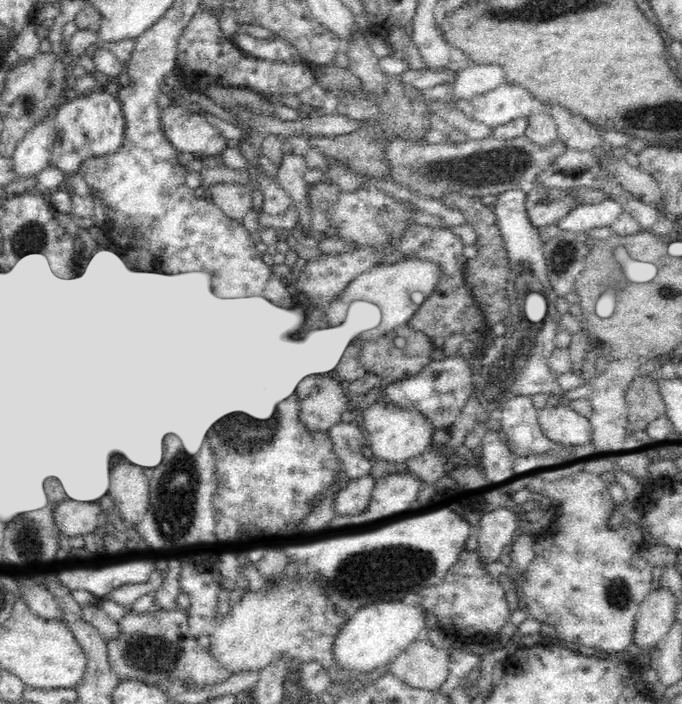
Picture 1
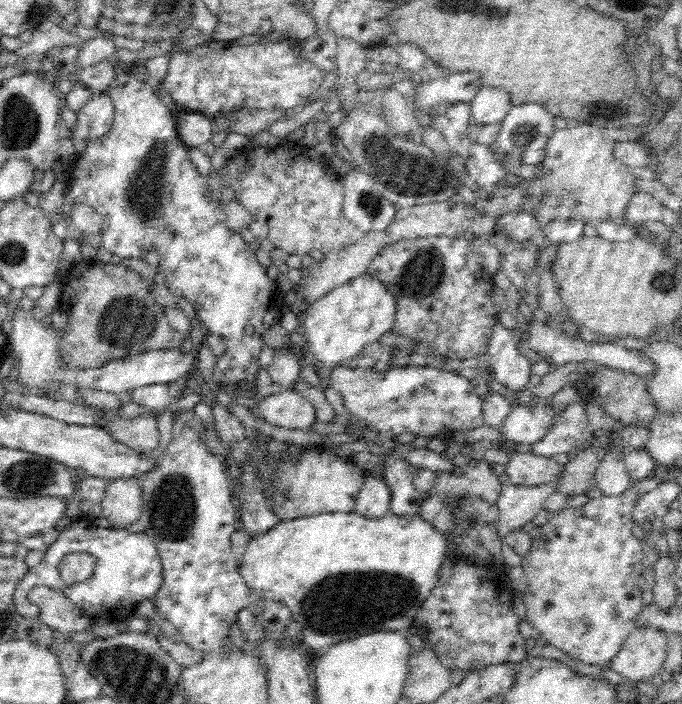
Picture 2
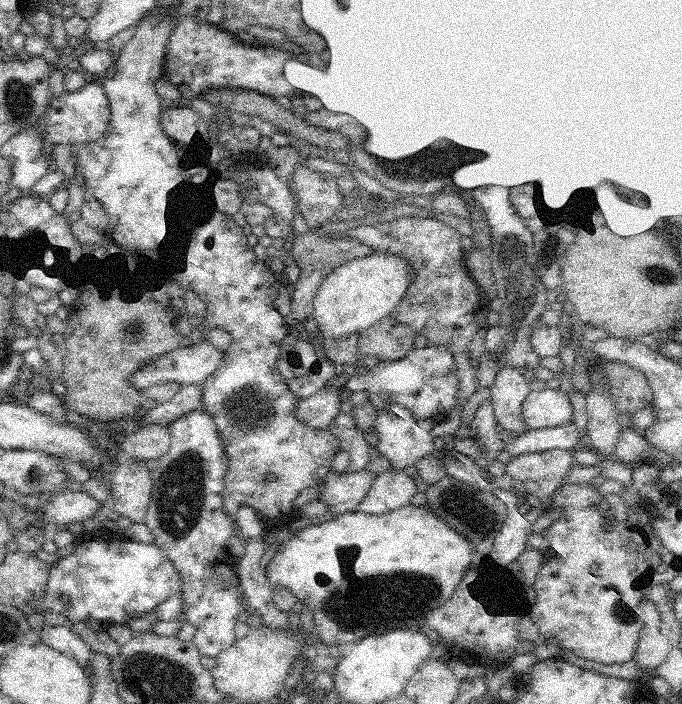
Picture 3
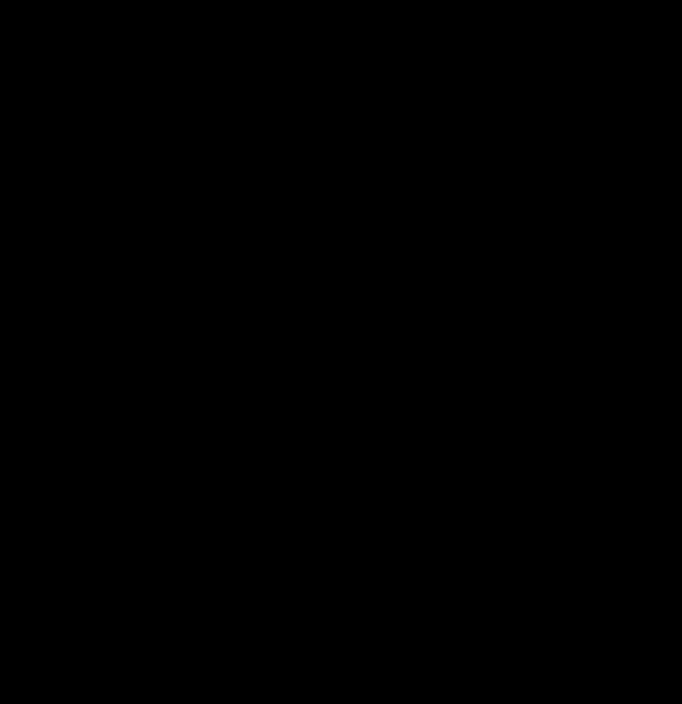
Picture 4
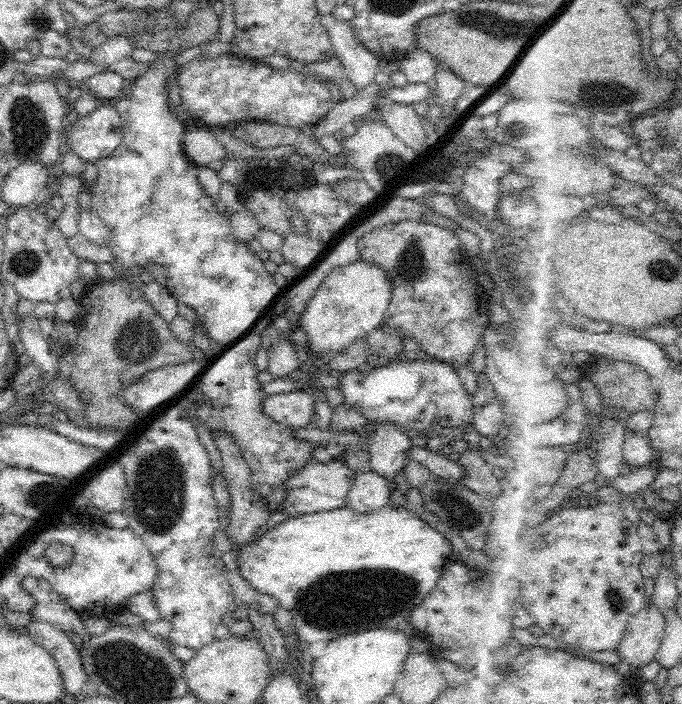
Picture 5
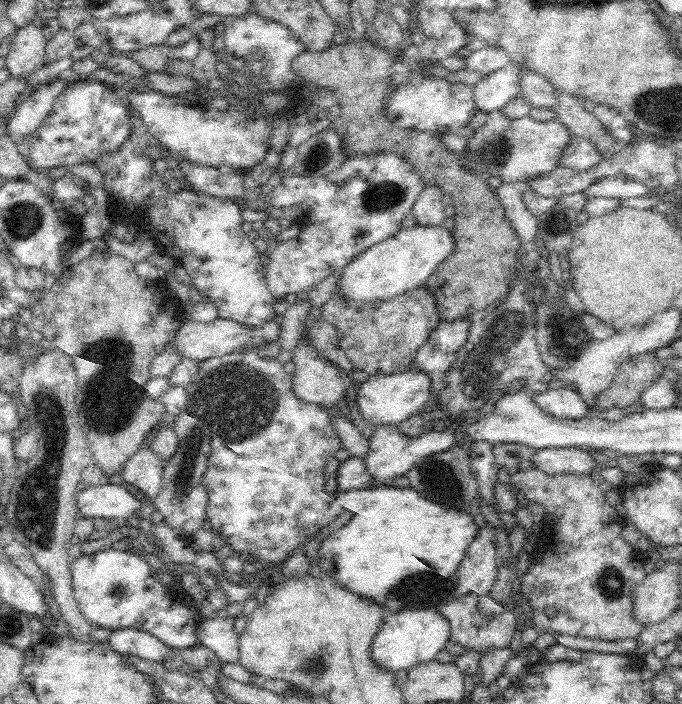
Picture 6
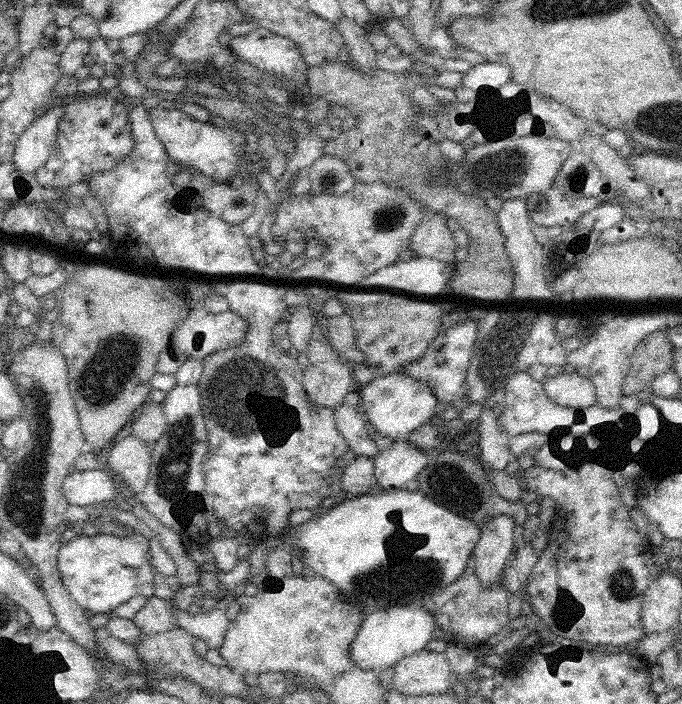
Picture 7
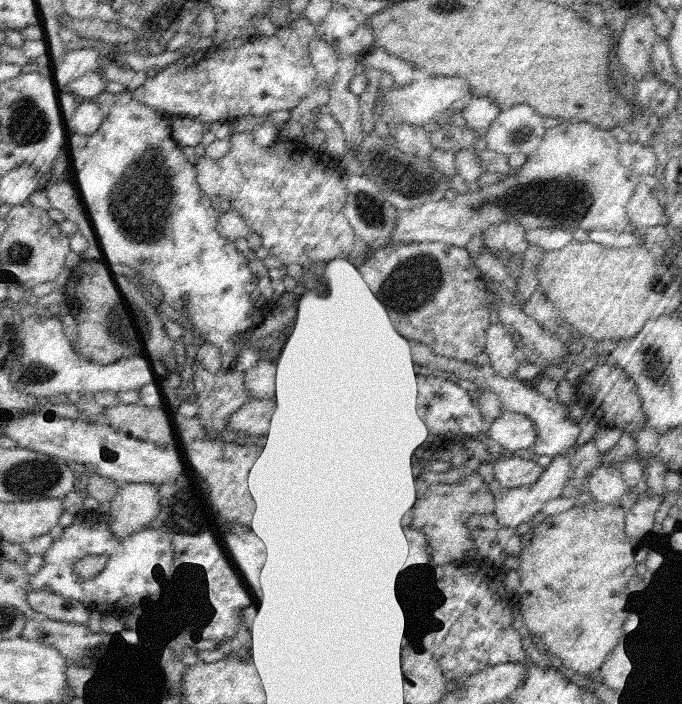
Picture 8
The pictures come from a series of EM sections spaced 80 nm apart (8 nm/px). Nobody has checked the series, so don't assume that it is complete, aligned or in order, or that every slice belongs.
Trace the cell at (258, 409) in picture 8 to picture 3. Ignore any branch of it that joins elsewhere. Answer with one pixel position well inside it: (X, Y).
(319, 411)

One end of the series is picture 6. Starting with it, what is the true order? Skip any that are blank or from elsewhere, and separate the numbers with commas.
6, 7, 1, 3, 5, 2, 8

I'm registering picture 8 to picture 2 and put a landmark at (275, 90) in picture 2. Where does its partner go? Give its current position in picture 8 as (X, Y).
(270, 92)

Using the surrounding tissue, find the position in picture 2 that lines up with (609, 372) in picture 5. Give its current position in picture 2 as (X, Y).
(612, 383)

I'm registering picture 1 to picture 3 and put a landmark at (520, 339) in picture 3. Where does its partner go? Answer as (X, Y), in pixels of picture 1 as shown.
(530, 356)

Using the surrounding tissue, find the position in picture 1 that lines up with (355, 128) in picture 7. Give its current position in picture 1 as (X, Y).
(357, 124)

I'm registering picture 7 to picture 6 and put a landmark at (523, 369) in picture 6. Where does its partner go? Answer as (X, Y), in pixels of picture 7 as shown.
(537, 356)

